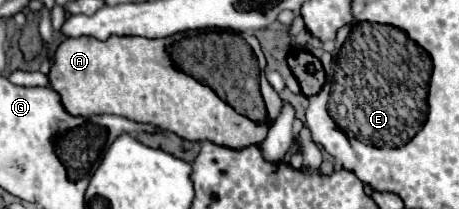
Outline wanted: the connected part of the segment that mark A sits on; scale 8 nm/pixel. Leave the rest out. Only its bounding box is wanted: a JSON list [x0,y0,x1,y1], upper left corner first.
[49,33,269,149]

